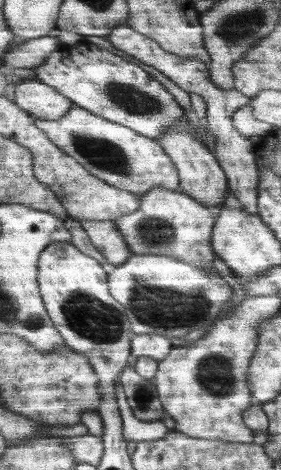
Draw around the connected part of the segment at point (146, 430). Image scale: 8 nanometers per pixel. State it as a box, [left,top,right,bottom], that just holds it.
[116,379,171,444]

